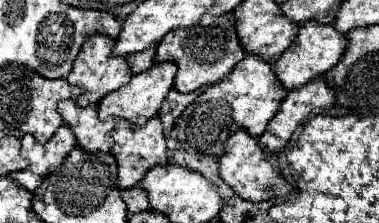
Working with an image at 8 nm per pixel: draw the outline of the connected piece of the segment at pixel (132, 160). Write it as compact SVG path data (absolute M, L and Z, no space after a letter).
M152 117L144 127L134 127L128 121L118 119L112 131L112 139L114 145L110 153L118 159L118 189L136 187L148 169L152 169L154 165L166 165L166 141L162 121L158 117Z

